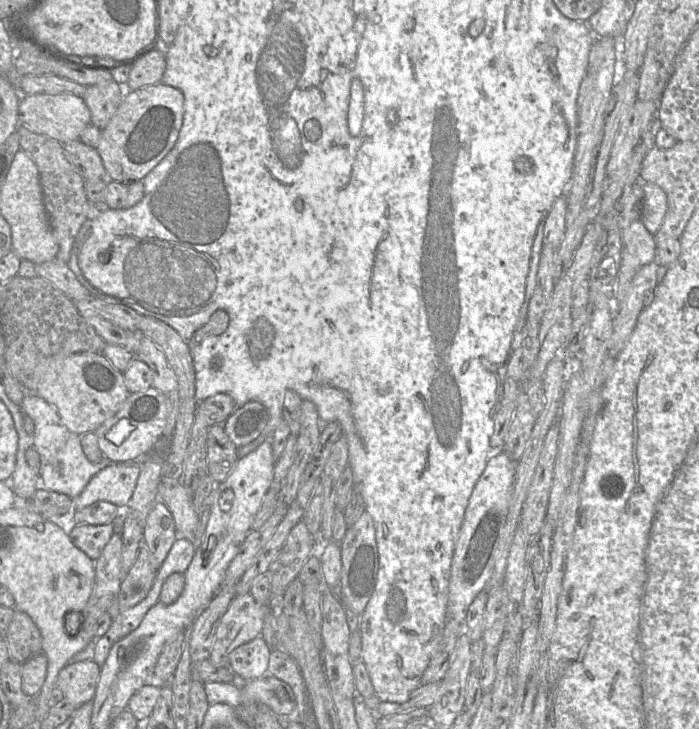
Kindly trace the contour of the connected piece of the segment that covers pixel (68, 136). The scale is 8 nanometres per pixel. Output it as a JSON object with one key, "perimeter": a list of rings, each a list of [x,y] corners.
{"perimeter":[[[34,94],[22,95],[18,107],[19,125],[30,131],[50,137],[61,144],[80,138],[90,123],[90,110],[81,96],[74,94]]]}

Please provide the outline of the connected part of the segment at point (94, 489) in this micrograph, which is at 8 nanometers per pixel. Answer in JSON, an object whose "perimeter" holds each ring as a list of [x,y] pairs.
{"perimeter":[[[108,467],[101,469],[95,476],[93,476],[84,490],[73,499],[73,509],[82,509],[97,501],[107,501],[115,504],[117,507],[128,507],[133,492],[141,472],[141,467],[135,468],[132,473],[128,471],[108,471]]]}

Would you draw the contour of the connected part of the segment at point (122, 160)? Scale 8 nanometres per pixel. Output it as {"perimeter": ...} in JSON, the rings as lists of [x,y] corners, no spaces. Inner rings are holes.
{"perimeter":[[[159,82],[126,94],[113,117],[105,128],[101,129],[101,138],[96,147],[108,180],[142,181],[174,147],[183,126],[183,119],[184,95],[178,88]]]}

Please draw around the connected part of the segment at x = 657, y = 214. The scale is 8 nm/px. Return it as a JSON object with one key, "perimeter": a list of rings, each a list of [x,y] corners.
{"perimeter":[[[642,183],[642,221],[652,234],[659,232],[668,208],[665,191],[654,183]]]}

